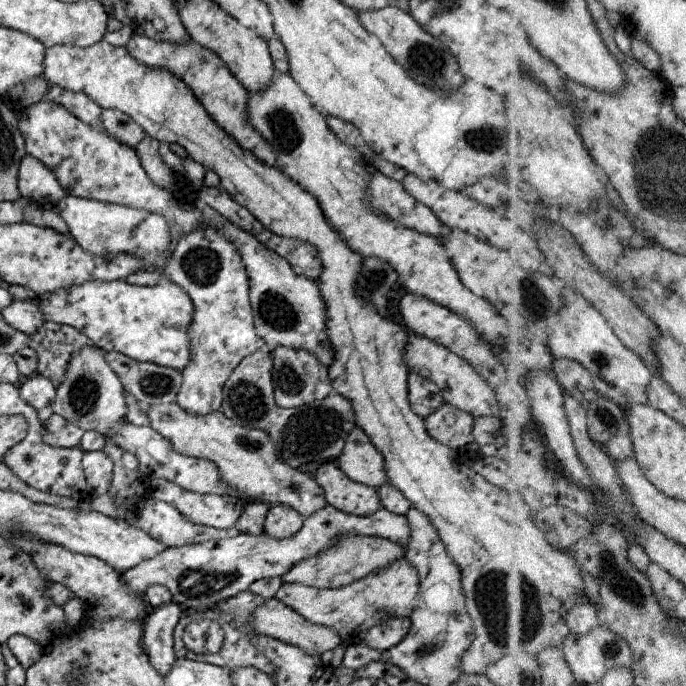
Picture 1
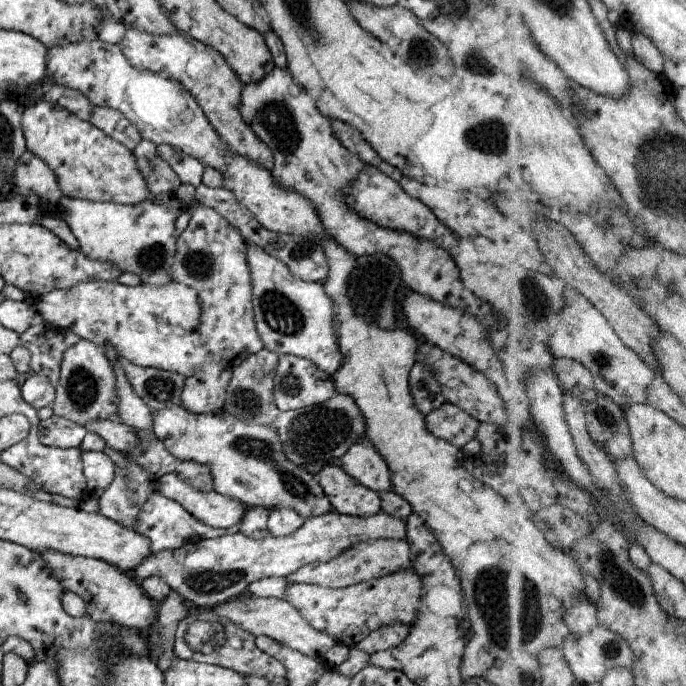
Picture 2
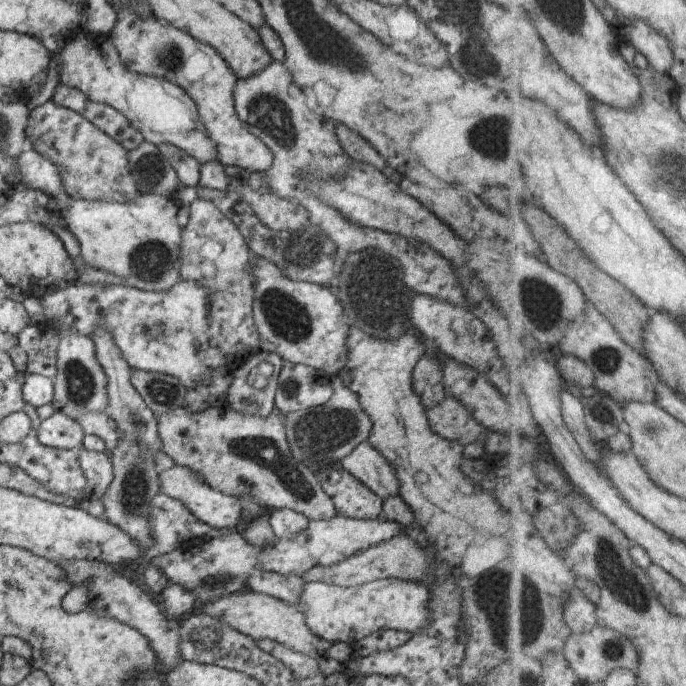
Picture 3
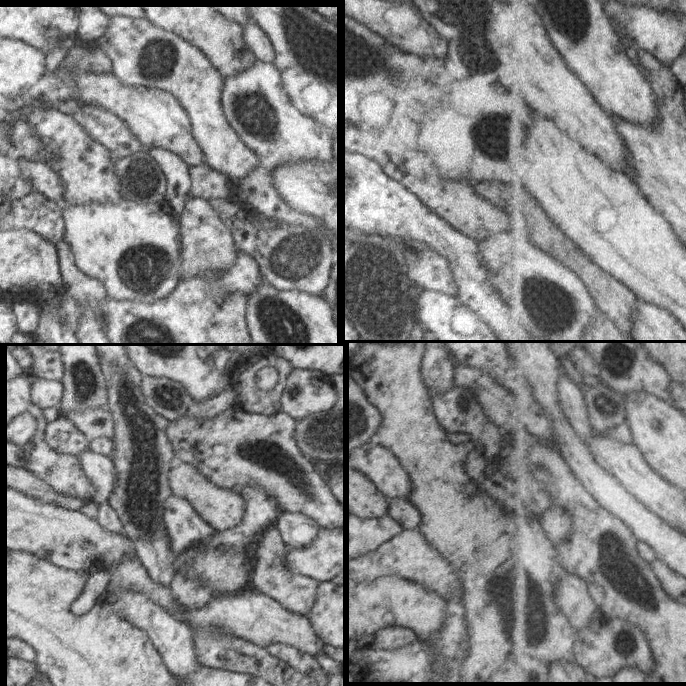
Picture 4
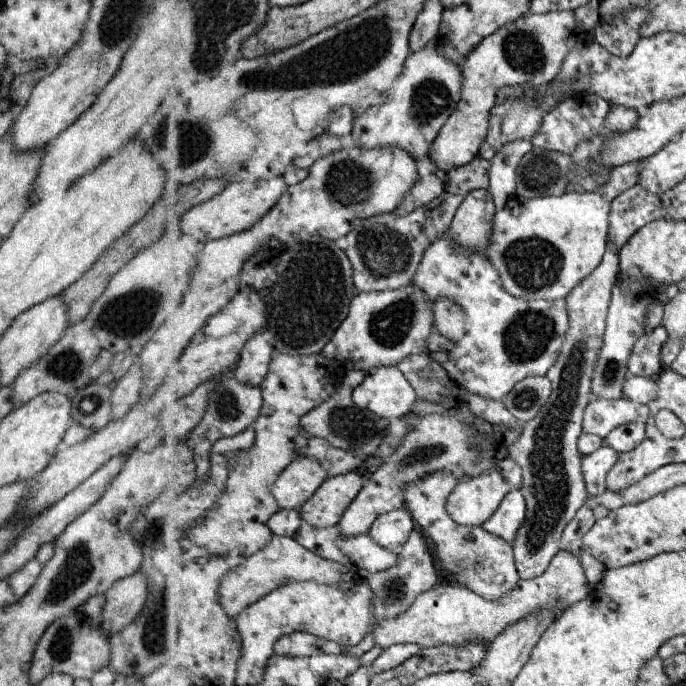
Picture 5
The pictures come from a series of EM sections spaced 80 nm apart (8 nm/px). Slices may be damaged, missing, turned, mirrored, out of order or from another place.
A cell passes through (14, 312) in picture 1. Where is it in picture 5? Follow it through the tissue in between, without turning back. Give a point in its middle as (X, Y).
(681, 313)

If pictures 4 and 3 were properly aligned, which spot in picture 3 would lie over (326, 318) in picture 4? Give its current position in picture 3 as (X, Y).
(333, 312)

